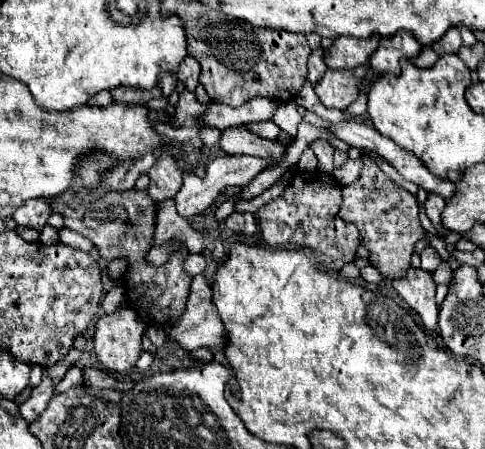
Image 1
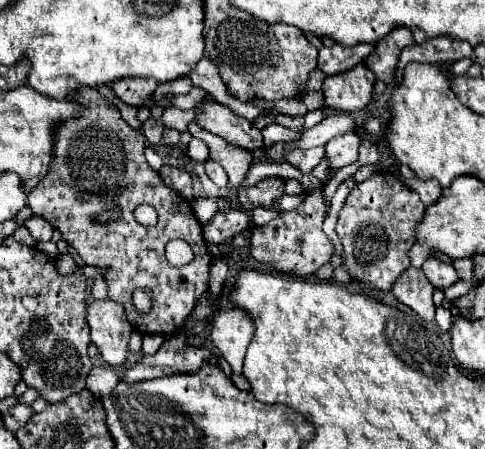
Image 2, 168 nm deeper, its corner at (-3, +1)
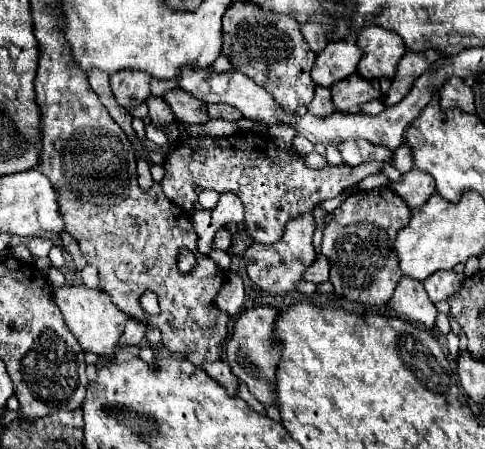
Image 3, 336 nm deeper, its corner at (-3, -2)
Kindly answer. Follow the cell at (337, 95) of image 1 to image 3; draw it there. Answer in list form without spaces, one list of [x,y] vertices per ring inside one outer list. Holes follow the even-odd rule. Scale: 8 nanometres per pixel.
[[[354,73],[342,81],[336,81],[330,87],[330,91],[332,91],[332,103],[334,103],[336,111],[346,111],[346,113],[354,113],[366,101],[372,101],[382,95],[378,81],[368,81],[368,79],[360,77],[358,73]]]

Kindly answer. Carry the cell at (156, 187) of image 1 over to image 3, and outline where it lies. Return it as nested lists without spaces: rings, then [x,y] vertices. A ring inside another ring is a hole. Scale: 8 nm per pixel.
[[[150,95],[150,97],[148,97],[148,107],[150,107],[150,113],[148,113],[148,115],[150,115],[150,119],[152,119],[154,125],[162,127],[162,125],[178,123],[176,117],[174,117],[174,113],[172,113],[172,109],[164,103],[162,97],[154,97],[154,95]]]

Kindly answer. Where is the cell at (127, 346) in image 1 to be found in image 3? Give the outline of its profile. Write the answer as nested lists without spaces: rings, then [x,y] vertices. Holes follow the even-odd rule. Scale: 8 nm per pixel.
[[[60,287],[54,293],[54,301],[62,311],[62,317],[66,321],[66,325],[70,327],[70,331],[74,333],[74,337],[80,341],[84,351],[92,351],[96,355],[102,357],[110,357],[124,333],[124,325],[128,321],[128,317],[124,313],[120,313],[120,309],[112,303],[112,299],[96,289],[88,289],[88,287]]]

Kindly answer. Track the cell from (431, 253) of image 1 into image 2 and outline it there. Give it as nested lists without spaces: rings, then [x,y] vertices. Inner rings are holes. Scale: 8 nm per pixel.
[[[430,256],[424,262],[422,270],[424,270],[426,278],[430,280],[430,284],[434,288],[440,288],[440,290],[446,290],[446,288],[450,288],[452,284],[456,284],[460,280],[458,274],[456,274],[456,270],[454,270],[454,266],[446,264],[446,262],[442,262],[442,260],[434,258],[434,256]]]

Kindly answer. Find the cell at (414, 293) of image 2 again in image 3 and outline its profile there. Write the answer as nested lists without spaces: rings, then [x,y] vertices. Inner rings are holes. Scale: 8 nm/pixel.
[[[402,277],[392,299],[390,307],[404,319],[418,321],[426,327],[434,327],[436,321],[436,307],[428,299],[424,285],[412,277]]]

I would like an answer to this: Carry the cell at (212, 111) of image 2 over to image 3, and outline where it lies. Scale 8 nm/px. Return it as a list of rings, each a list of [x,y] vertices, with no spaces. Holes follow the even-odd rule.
[[[174,89],[170,93],[164,95],[164,99],[170,103],[176,119],[180,123],[206,123],[210,121],[210,115],[208,115],[208,109],[206,109],[206,103],[196,99],[192,93],[184,91],[184,89]]]

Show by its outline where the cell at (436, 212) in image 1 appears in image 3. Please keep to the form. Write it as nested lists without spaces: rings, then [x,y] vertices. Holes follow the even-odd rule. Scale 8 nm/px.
[[[412,169],[406,175],[402,175],[398,181],[392,181],[390,187],[396,193],[400,193],[400,197],[404,197],[404,201],[412,209],[418,209],[420,205],[424,205],[424,201],[428,201],[432,193],[436,193],[434,179],[428,173],[418,169]]]

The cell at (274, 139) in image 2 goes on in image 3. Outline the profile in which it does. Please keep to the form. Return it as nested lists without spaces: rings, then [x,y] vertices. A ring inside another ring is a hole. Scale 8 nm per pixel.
[[[294,137],[294,141],[292,141],[292,147],[294,147],[294,151],[296,153],[300,153],[300,155],[308,155],[308,153],[312,153],[314,151],[314,145],[306,139],[306,137]]]

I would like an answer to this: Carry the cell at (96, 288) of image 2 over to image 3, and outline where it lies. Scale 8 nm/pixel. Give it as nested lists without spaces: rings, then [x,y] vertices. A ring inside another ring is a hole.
[[[86,265],[86,267],[82,269],[82,279],[84,279],[84,285],[88,285],[88,287],[94,287],[94,289],[100,287],[100,285],[98,285],[98,271],[96,271],[96,267],[92,267],[92,265]]]

